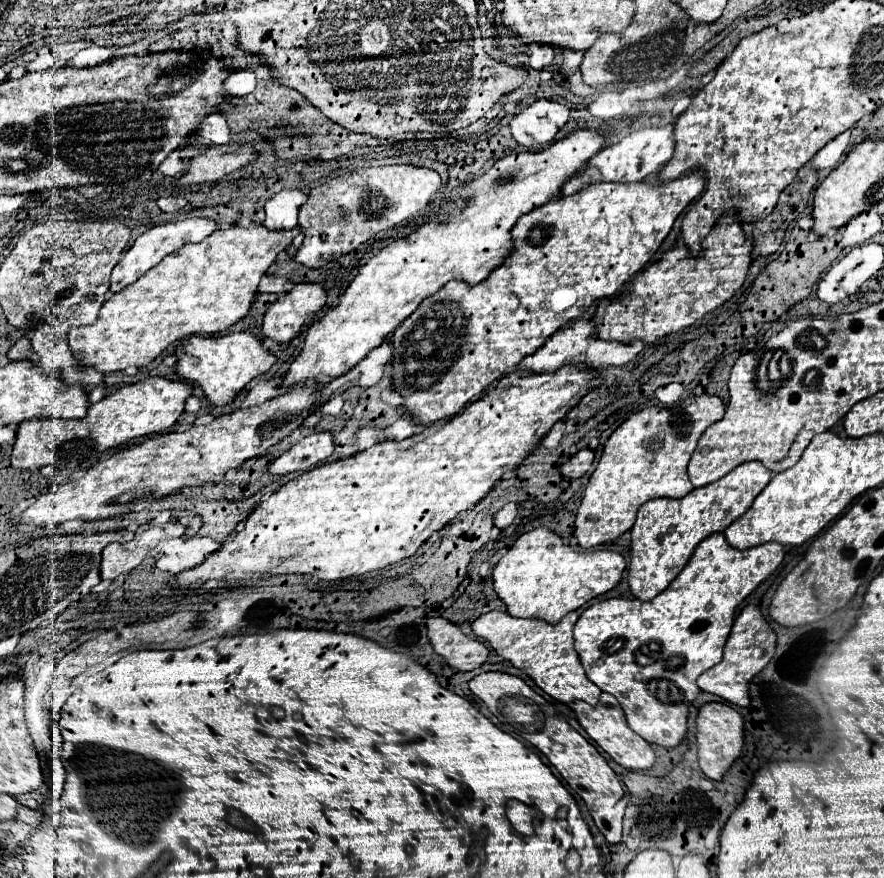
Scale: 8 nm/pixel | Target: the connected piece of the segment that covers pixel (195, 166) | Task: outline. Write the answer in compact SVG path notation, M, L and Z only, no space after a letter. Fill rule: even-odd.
M247 143L239 145L231 153L221 153L215 147L199 149L199 155L189 159L187 171L177 177L175 187L205 183L205 181L217 181L217 179L245 167L247 163L255 161L257 155L259 155L257 149L253 145L247 145Z

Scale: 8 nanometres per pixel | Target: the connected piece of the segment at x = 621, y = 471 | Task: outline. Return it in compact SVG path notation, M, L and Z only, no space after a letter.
M703 393L681 399L673 405L653 405L633 413L607 439L601 461L593 471L581 499L575 537L581 547L589 549L609 543L629 531L635 523L637 509L655 497L683 497L693 491L687 477L687 463L703 431L719 421L725 405L719 397Z

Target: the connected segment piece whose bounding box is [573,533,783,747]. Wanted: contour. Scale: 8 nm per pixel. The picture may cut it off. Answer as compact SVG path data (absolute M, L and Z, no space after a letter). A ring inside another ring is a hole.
M723 533L703 539L685 569L653 601L605 599L587 607L575 625L575 651L579 653L585 675L605 693L617 697L629 727L647 743L677 747L687 733L689 705L699 697L697 677L723 659L723 647L731 633L735 609L767 579L783 561L779 543L765 543L749 551L733 549Z

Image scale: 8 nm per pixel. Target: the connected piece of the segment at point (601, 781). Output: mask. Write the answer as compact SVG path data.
M479 673L469 681L469 689L503 725L513 729L513 735L537 747L551 761L551 765L561 773L569 787L585 801L595 825L605 835L605 839L609 843L619 843L625 807L619 807L617 803L625 797L625 789L603 755L581 733L577 733L549 701L545 701L519 677L507 673Z

